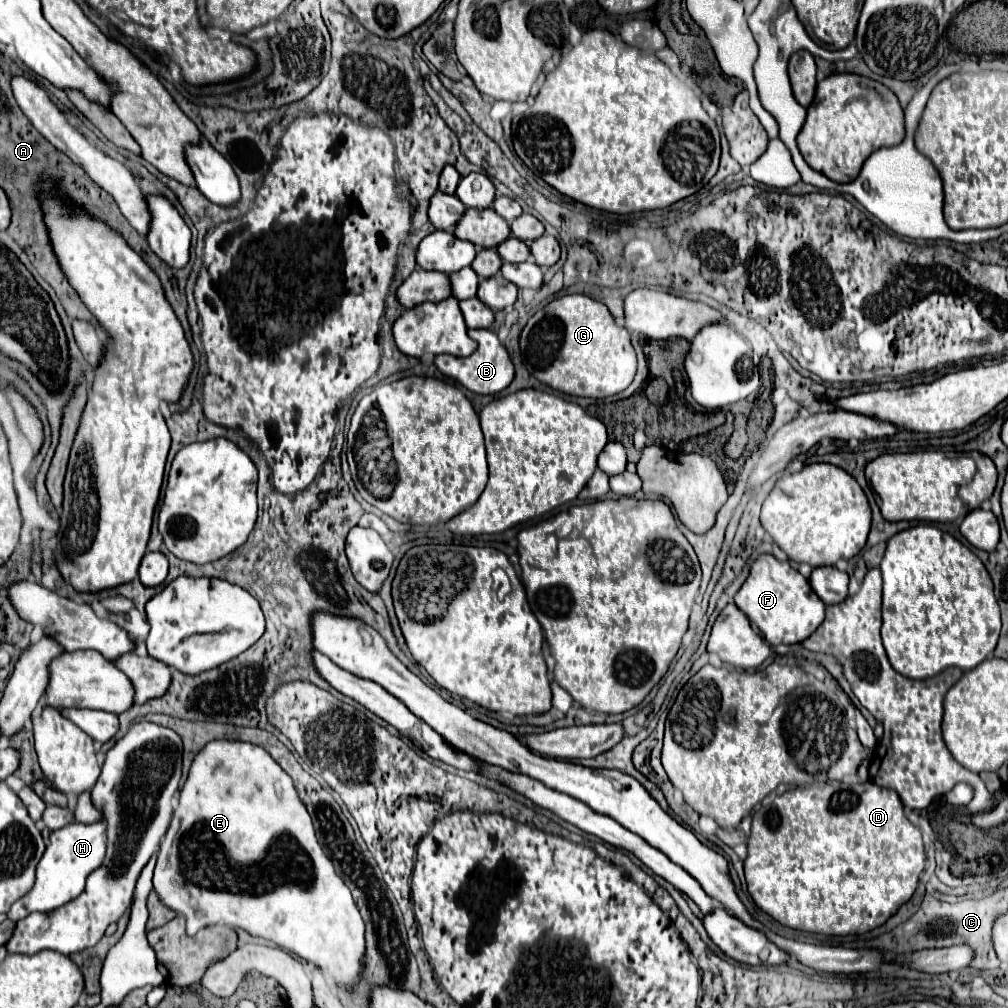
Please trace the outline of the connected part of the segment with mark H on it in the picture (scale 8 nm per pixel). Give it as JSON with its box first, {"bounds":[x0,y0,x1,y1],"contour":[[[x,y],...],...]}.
{"bounds":[8,820,106,920],"contour":[[[98,820],[94,824],[72,822],[50,834],[50,844],[36,868],[36,882],[28,894],[24,894],[8,912],[10,920],[20,920],[32,912],[48,912],[80,896],[86,888],[86,878],[90,872],[100,868],[106,852],[106,824]]]}

